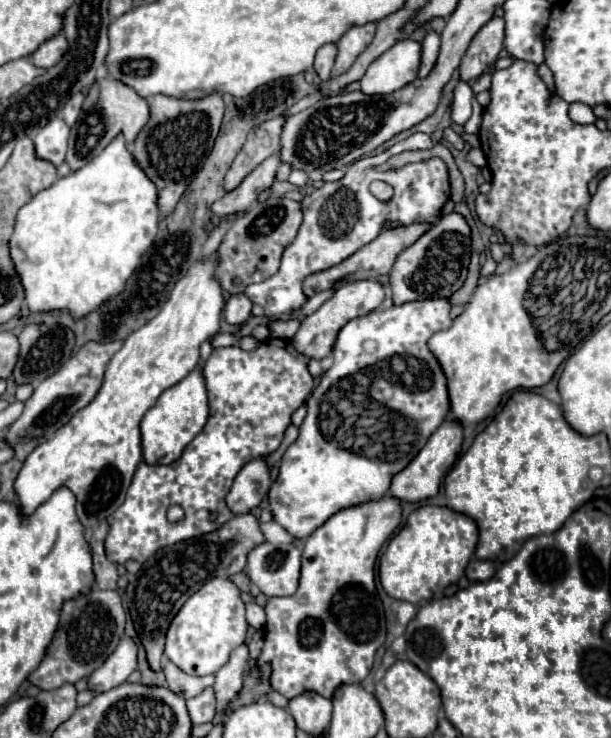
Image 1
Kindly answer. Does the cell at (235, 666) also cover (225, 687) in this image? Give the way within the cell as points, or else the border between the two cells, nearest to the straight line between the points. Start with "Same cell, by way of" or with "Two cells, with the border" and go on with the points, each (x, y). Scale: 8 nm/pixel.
Same cell, by way of (224, 677)

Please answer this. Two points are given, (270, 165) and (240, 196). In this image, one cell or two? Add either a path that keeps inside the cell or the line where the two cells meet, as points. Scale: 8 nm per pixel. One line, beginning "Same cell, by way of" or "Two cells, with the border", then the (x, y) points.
Same cell, by way of (254, 178)

